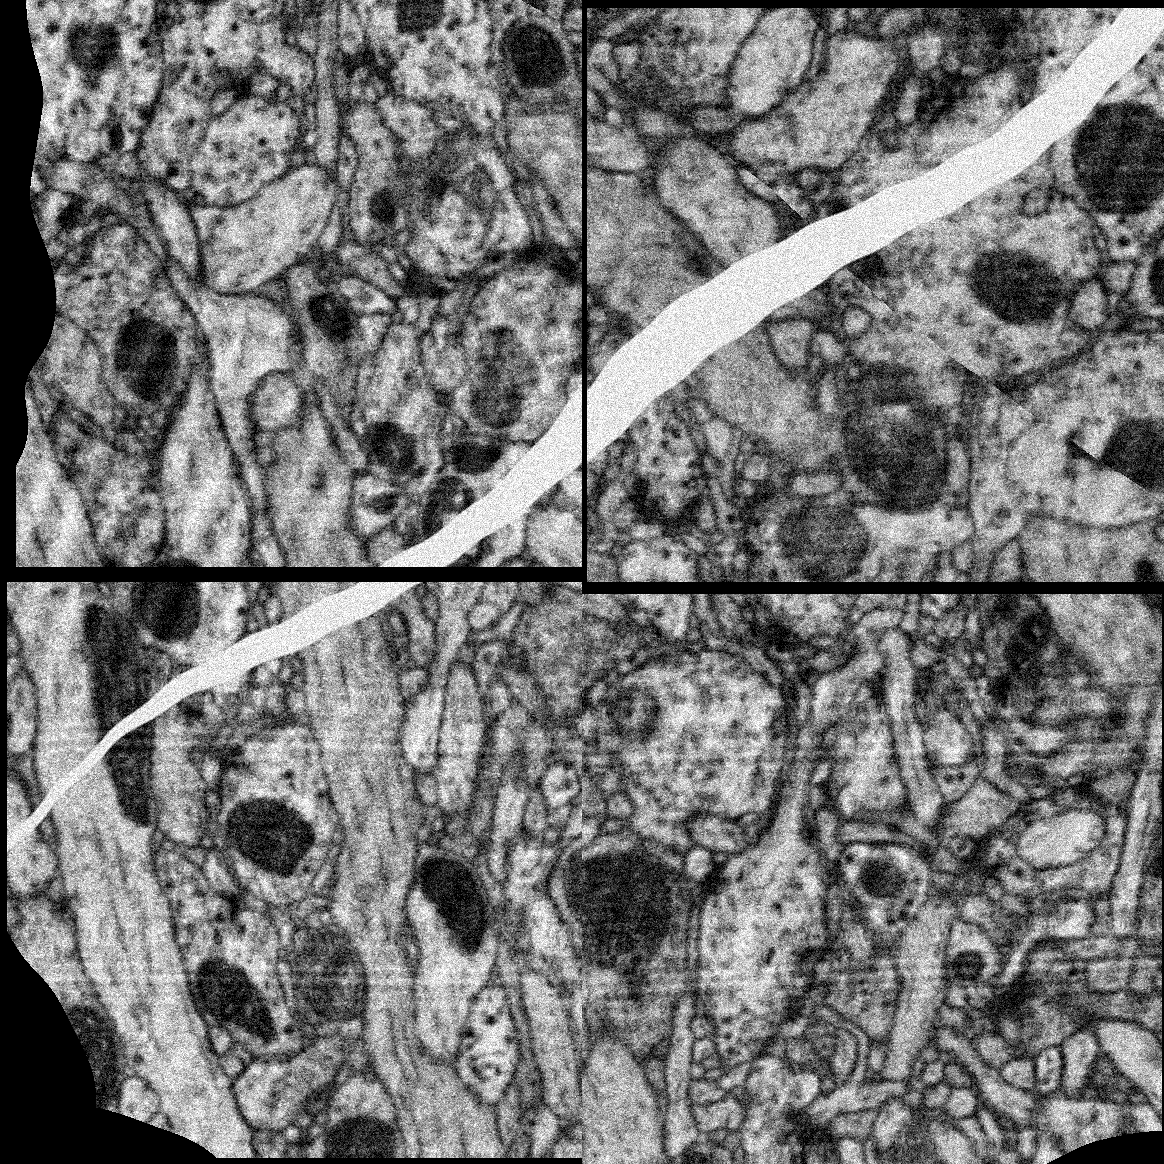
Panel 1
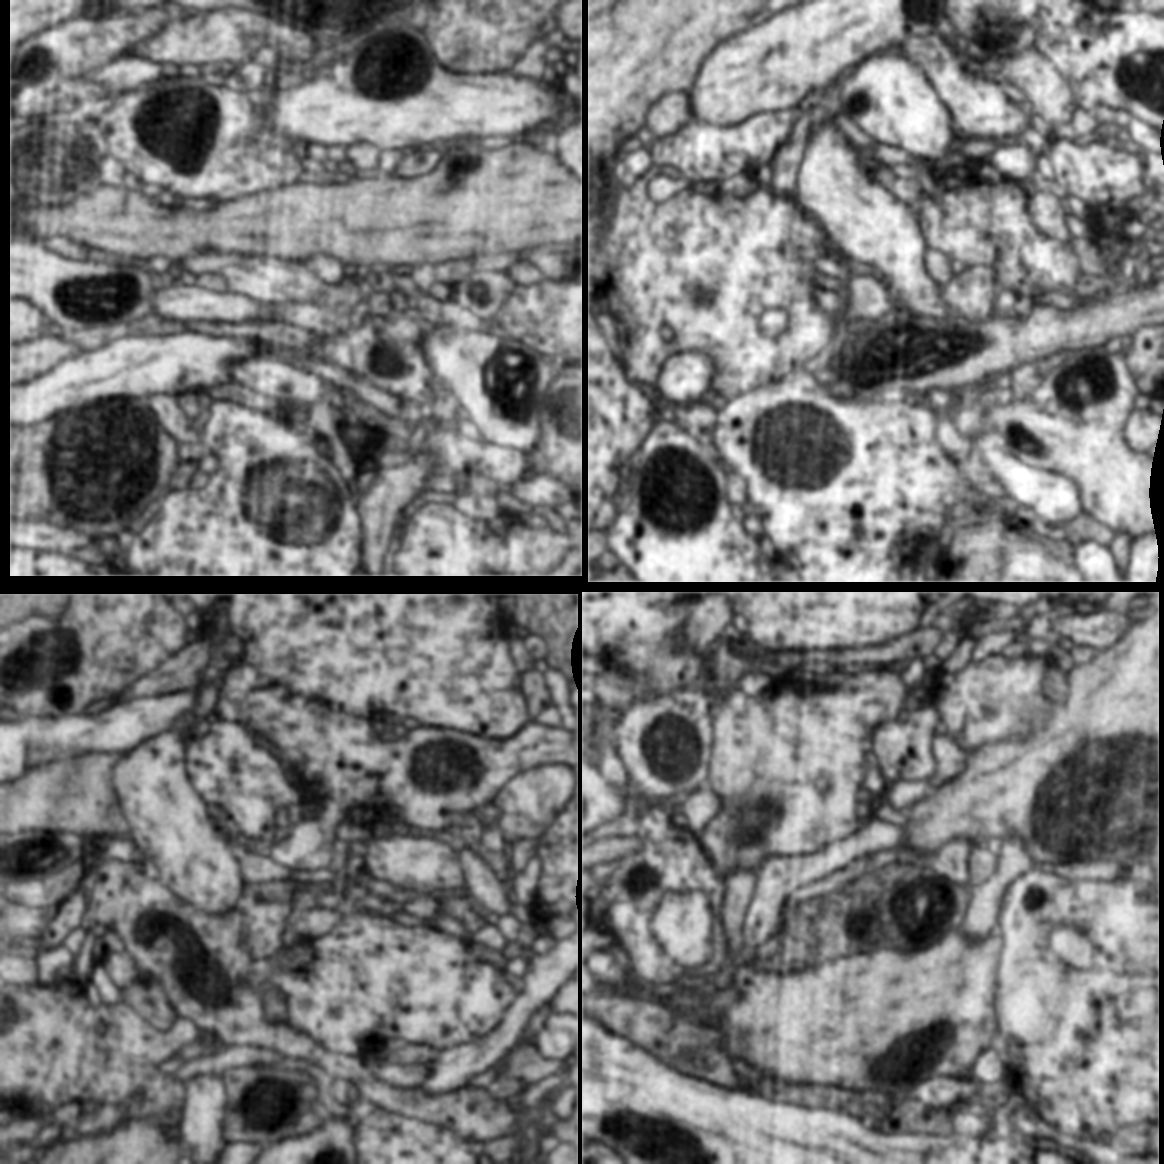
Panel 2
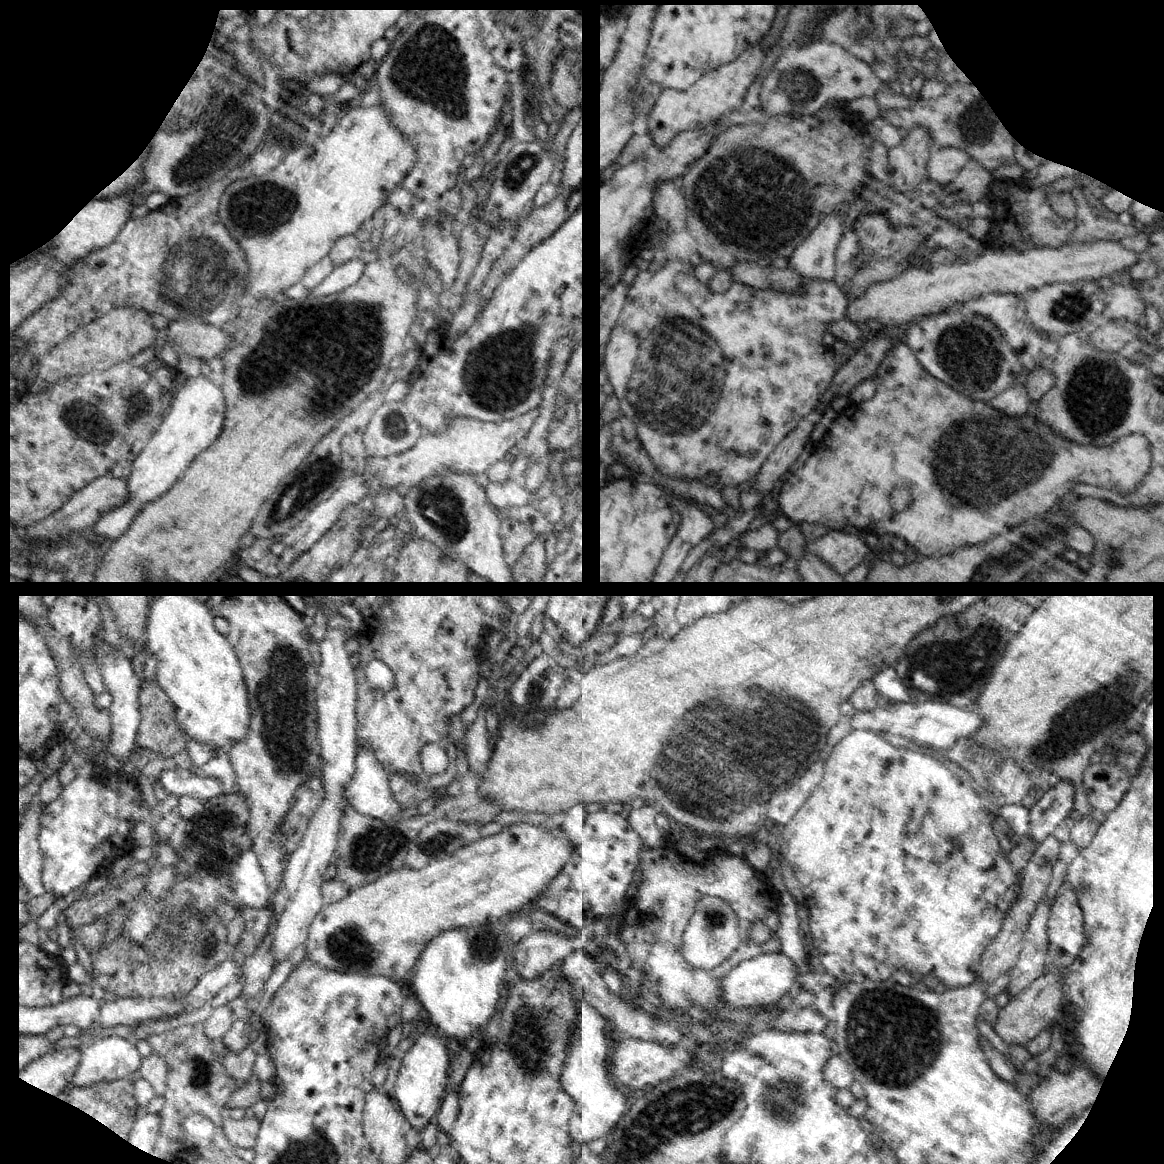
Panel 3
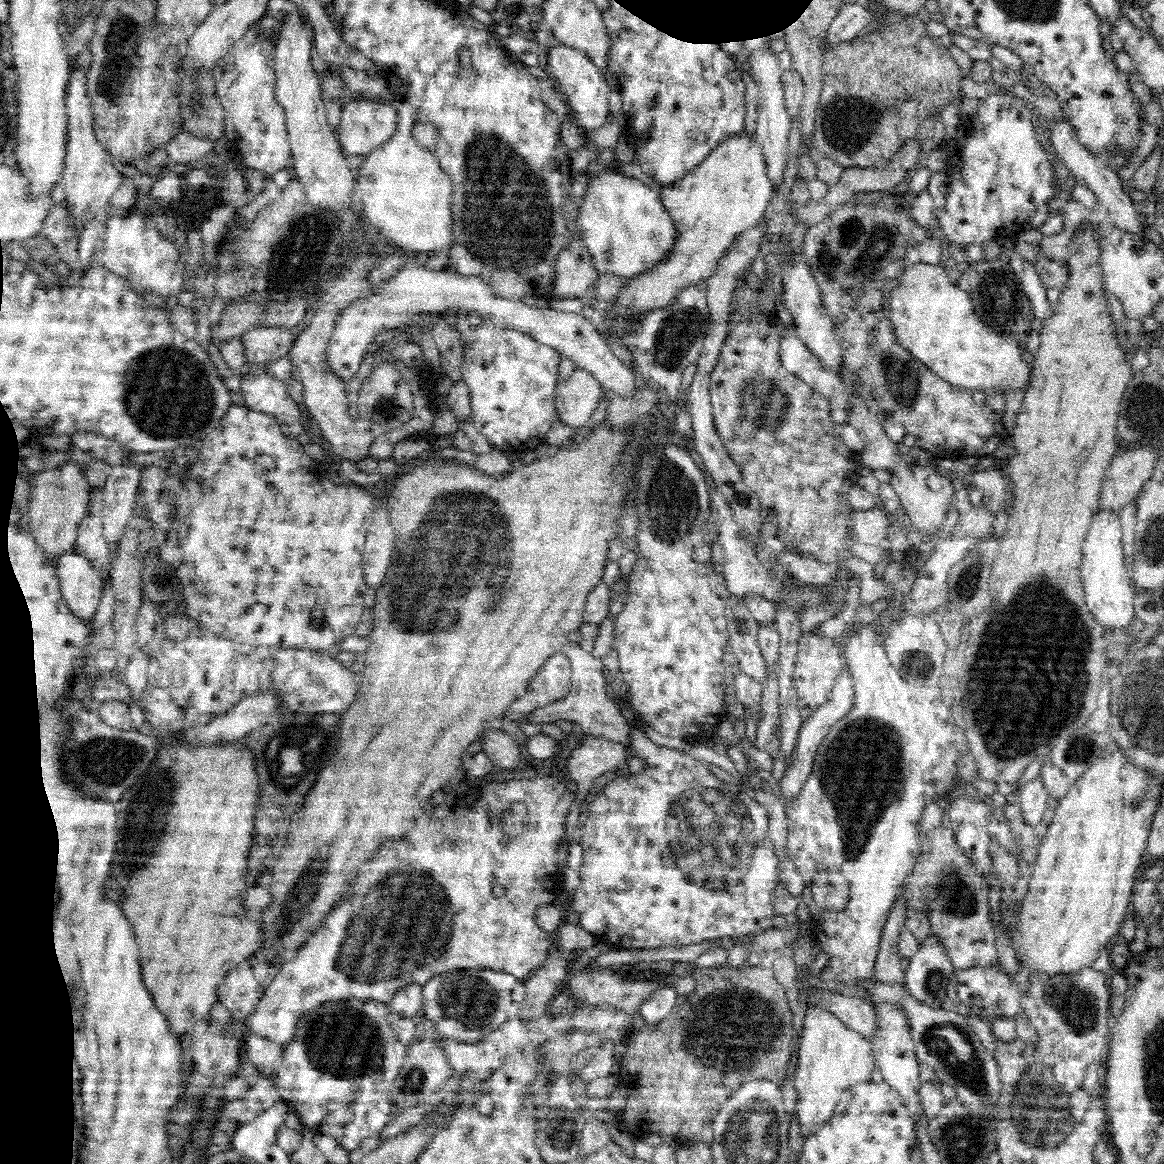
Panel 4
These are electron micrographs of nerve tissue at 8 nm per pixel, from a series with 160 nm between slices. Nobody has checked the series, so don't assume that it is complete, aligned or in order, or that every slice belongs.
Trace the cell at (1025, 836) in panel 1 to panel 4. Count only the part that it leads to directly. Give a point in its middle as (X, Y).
(425, 906)

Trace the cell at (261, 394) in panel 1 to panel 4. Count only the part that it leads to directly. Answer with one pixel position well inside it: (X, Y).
(1108, 590)

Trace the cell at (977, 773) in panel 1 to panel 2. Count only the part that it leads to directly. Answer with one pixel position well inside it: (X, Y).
(779, 875)

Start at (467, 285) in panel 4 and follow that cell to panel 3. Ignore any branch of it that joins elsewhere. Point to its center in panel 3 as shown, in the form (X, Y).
(754, 982)

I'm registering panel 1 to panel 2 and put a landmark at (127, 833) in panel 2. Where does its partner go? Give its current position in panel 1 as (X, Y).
(303, 257)

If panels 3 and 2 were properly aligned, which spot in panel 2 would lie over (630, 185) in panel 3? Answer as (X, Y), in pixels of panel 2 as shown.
(156, 350)

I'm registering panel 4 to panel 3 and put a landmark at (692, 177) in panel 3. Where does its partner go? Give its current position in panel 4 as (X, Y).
(793, 1017)

